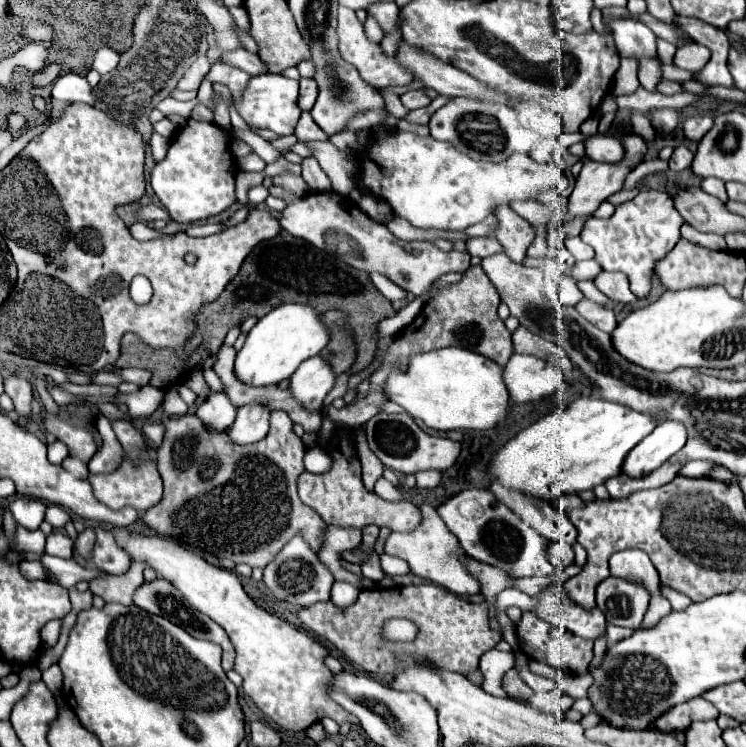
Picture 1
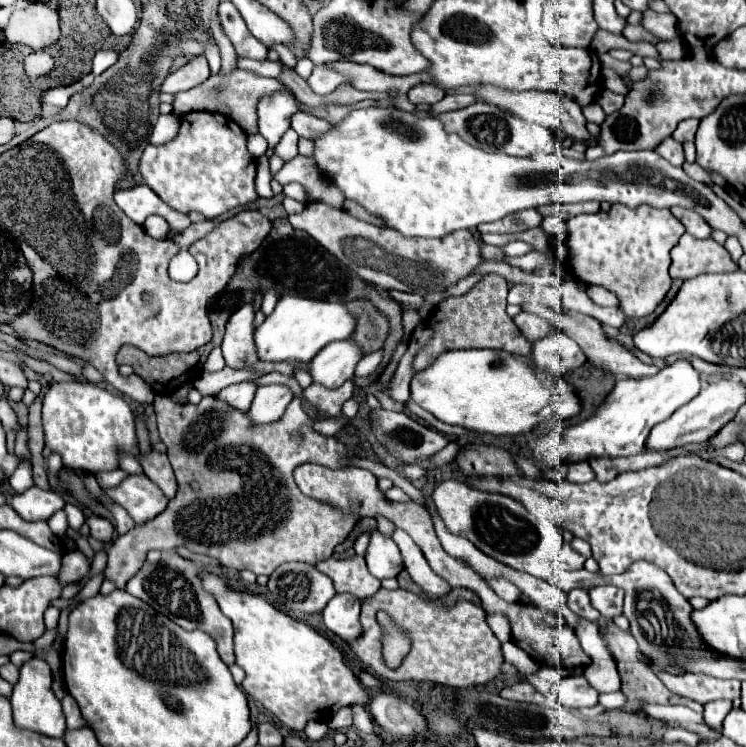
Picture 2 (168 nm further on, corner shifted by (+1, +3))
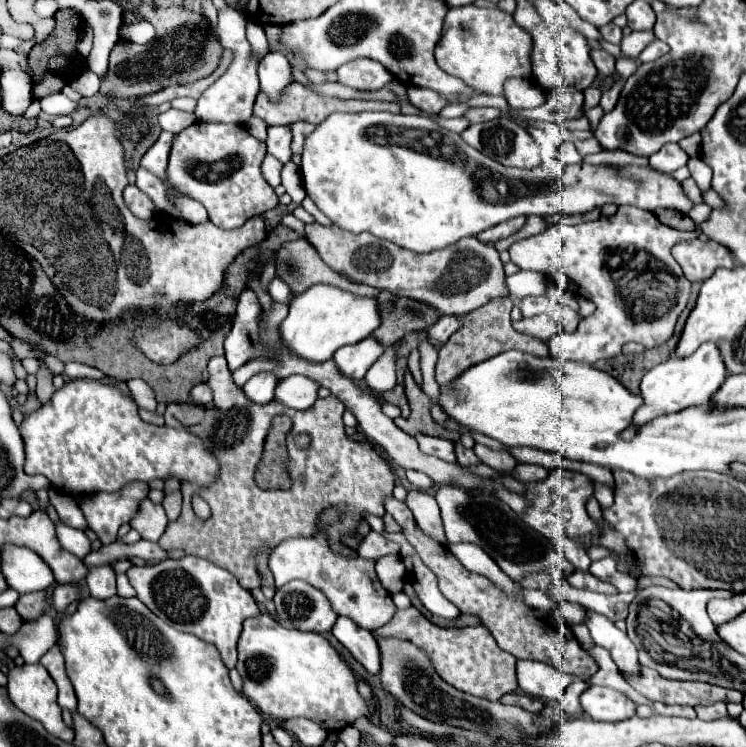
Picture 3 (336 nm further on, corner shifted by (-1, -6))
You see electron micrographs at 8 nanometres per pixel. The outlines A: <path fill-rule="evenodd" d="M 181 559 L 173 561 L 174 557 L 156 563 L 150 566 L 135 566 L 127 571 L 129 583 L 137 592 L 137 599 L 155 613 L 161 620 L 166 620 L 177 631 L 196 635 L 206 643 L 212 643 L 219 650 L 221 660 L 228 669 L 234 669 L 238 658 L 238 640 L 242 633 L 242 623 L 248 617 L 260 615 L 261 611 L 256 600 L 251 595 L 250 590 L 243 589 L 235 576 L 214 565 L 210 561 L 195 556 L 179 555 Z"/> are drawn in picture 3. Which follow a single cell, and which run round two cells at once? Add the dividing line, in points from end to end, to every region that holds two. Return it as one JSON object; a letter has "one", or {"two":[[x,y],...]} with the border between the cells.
{"A":"one"}

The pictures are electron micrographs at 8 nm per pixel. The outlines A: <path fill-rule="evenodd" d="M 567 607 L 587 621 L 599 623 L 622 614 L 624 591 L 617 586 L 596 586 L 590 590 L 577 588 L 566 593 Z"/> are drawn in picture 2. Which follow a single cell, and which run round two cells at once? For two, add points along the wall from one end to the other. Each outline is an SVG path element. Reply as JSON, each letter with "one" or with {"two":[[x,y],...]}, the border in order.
{"A":{"two":[[588,590],[590,603],[603,619]]}}

